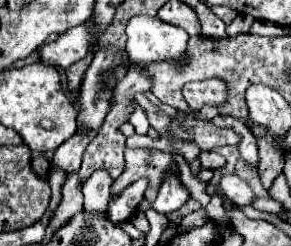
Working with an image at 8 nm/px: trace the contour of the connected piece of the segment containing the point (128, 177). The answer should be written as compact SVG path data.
M153 147L125 149L125 171L119 177L119 181L113 183L111 195L121 193L127 185L131 185L131 181L145 177L149 181L147 199L149 199L149 203L153 203L155 197L157 197L163 173L173 165L177 165L177 163L165 151L159 151L159 149L153 149Z

